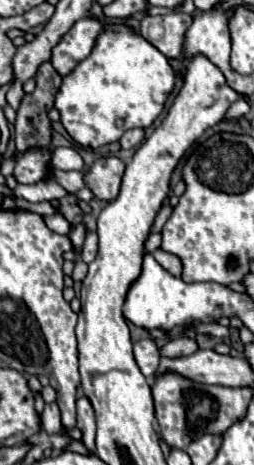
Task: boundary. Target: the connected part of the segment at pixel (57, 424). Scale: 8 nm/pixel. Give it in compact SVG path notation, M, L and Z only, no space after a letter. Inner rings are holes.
M47 403L45 405L43 415L41 415L41 425L49 435L55 435L55 433L61 431L63 425L61 425L61 413L59 413L57 403Z

